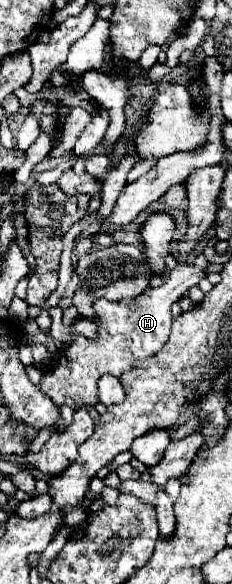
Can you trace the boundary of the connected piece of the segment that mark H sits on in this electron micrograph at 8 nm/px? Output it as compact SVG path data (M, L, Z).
M178 265L176 269L170 271L170 277L164 285L144 291L138 295L138 299L126 299L126 301L106 301L98 299L94 303L94 309L98 313L98 341L88 341L86 337L76 337L70 347L64 349L64 363L52 365L42 381L40 381L40 391L50 395L58 407L68 405L72 409L80 409L84 405L96 405L98 403L98 393L96 393L96 383L102 375L110 373L114 377L120 377L126 373L134 361L146 359L156 355L162 345L166 343L170 335L170 323L172 323L172 313L170 307L176 303L184 293L188 293L190 287L198 285L200 279L206 277L206 267L194 267L194 265Z

